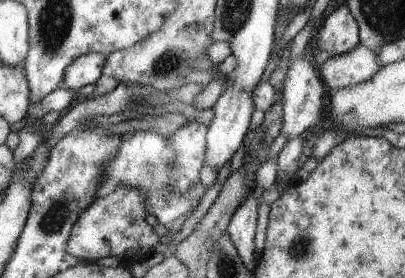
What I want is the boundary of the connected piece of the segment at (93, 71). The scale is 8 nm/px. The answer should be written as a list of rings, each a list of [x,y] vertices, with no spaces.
[[[90,53],[76,59],[66,71],[62,87],[78,92],[88,84],[96,84],[103,74],[107,56],[102,53]]]

